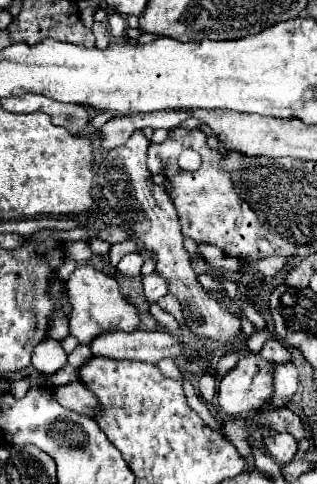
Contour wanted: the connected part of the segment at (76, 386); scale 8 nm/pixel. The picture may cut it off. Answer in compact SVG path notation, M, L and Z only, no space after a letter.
M80 379L56 387L54 397L62 407L80 415L94 415L98 409L98 401L94 399L94 393Z

